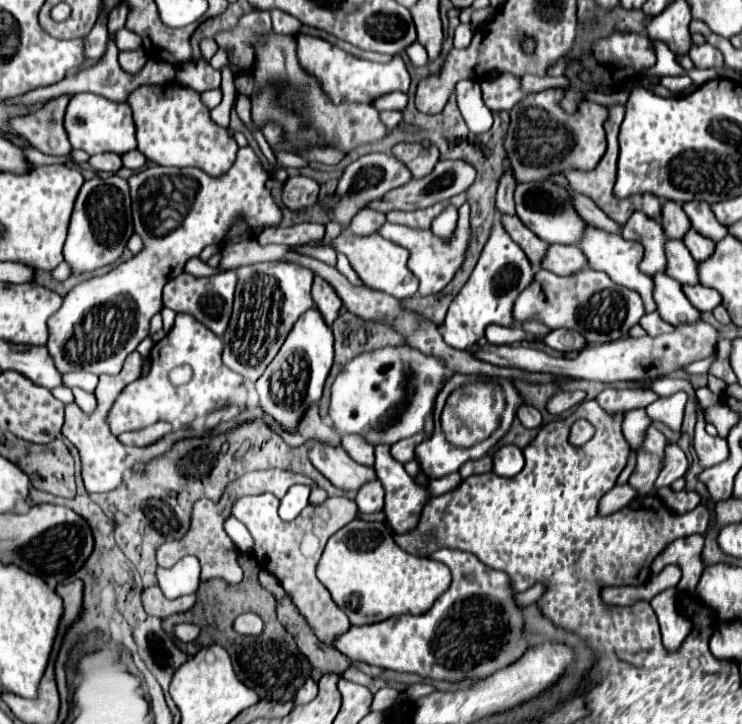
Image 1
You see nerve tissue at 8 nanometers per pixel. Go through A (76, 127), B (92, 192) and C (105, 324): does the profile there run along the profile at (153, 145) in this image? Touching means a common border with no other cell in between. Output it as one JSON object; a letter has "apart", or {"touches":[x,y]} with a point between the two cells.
{"A":{"touches":[133,122]},"B":"apart","C":{"touches":[199,167]}}

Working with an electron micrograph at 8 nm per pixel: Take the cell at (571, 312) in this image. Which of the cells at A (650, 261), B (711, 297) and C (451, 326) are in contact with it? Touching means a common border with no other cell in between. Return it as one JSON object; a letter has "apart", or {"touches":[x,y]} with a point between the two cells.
{"A":"apart","B":"apart","C":{"touches":[519,295]}}

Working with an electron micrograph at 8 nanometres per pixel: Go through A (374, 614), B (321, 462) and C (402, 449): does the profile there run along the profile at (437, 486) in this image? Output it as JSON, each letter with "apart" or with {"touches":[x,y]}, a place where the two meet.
{"A":{"touches":[387,526]},"B":{"touches":[375,472]},"C":{"touches":[393,456]}}

